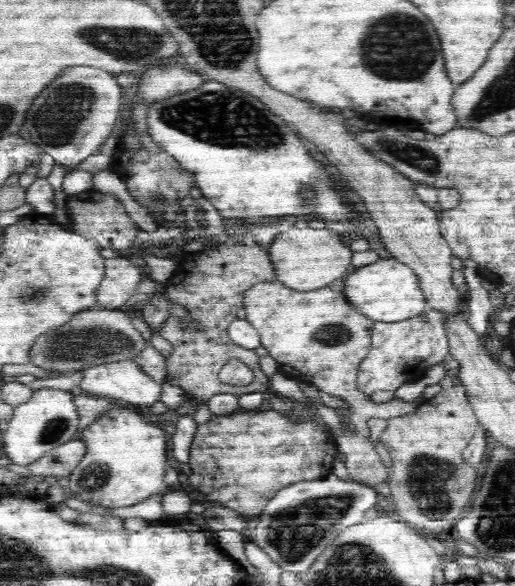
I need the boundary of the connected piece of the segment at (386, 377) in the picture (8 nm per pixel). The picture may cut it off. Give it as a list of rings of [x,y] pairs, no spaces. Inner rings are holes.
[[[427,308],[423,316],[403,322],[385,323],[375,321],[372,331],[372,348],[359,366],[357,389],[371,396],[373,392],[395,390],[406,380],[413,382],[425,376],[433,366],[444,365],[449,358],[449,346],[445,331],[446,318],[439,312]]]

